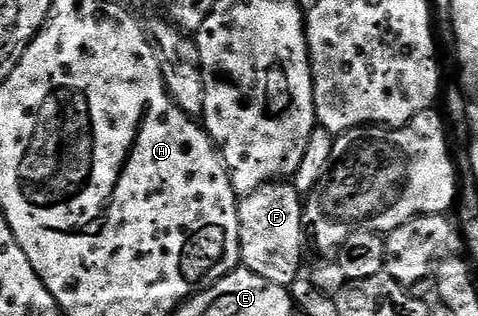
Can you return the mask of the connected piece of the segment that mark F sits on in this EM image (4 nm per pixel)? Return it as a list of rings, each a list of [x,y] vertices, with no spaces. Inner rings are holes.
[[[285,180],[270,181],[267,185],[256,187],[252,195],[241,198],[238,203],[238,226],[240,227],[240,265],[241,268],[268,279],[268,283],[289,287],[303,272],[302,252],[308,249],[306,224],[302,218],[303,194],[293,183]]]

